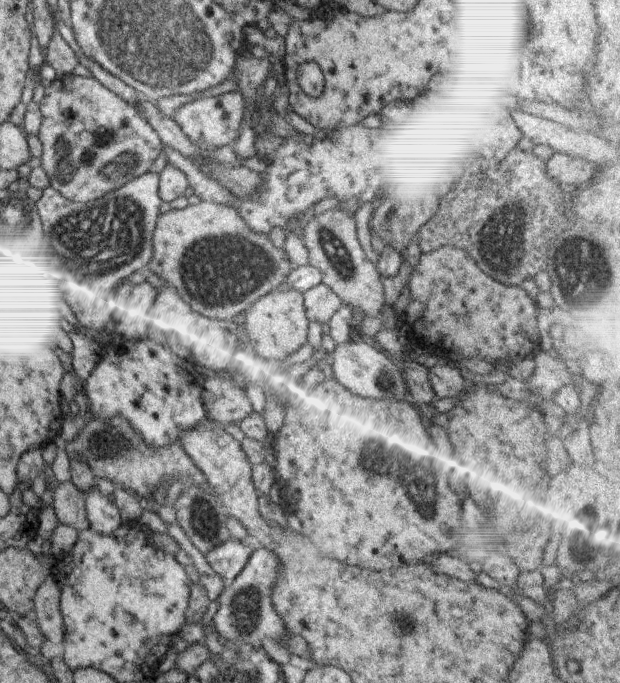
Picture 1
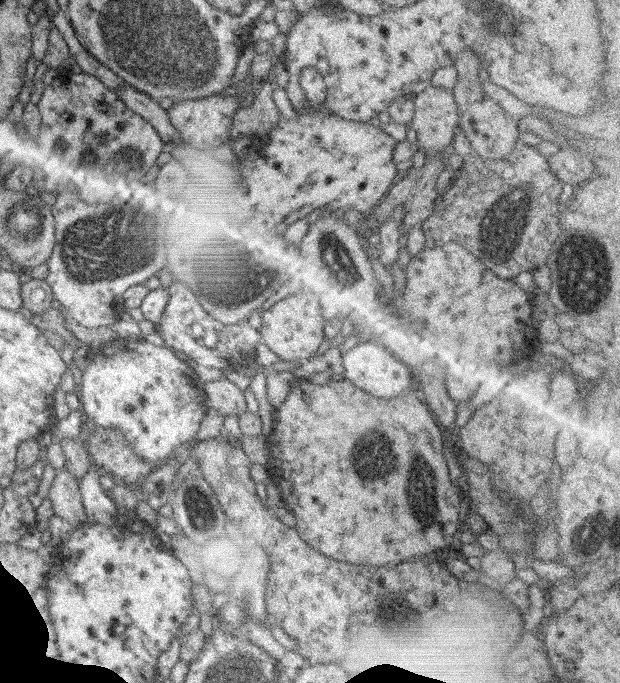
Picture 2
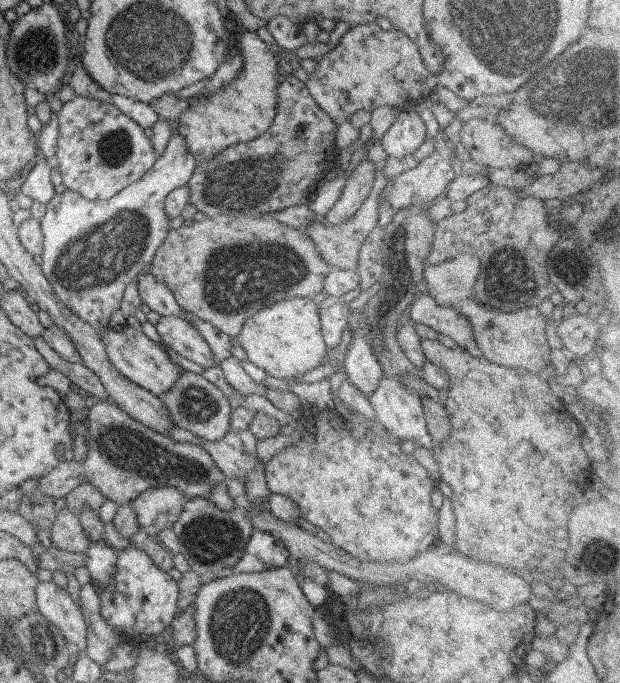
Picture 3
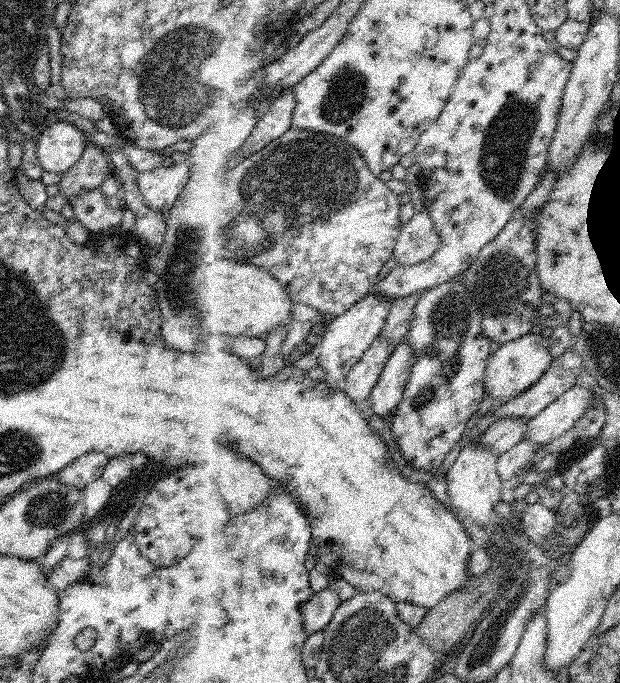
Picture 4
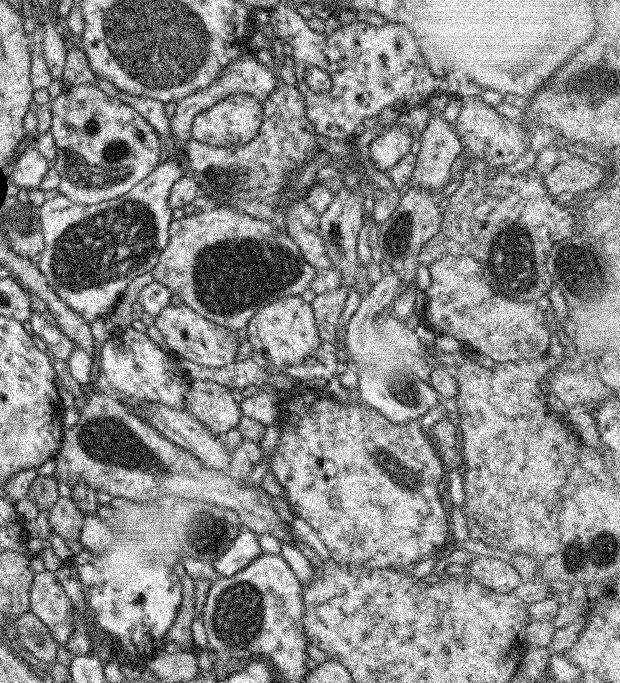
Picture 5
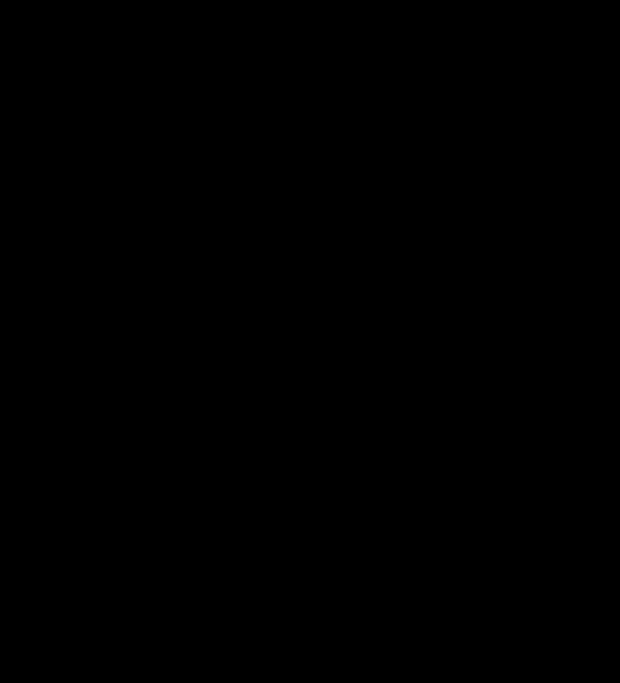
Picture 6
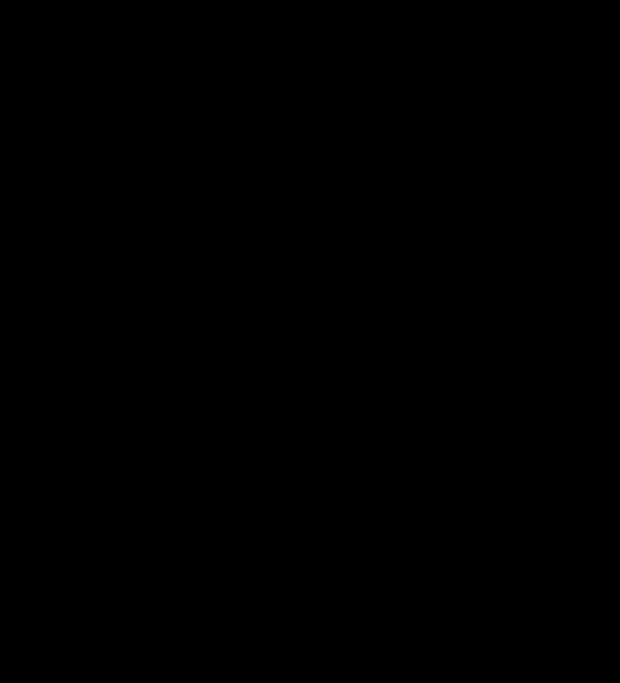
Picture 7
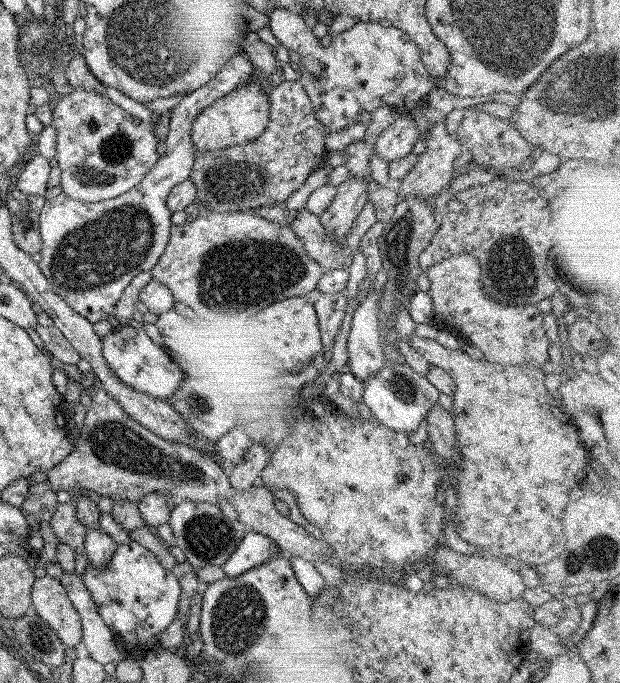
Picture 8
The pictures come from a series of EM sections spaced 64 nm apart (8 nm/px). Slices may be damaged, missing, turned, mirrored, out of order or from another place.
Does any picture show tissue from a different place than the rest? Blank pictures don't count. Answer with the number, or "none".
4

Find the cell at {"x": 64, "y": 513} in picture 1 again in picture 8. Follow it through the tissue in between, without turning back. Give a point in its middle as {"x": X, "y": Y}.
{"x": 67, "y": 530}

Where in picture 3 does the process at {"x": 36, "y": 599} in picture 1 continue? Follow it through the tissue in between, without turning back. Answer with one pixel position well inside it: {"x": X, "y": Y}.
{"x": 52, "y": 602}

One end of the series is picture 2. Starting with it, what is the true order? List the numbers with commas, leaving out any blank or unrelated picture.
2, 1, 5, 8, 3

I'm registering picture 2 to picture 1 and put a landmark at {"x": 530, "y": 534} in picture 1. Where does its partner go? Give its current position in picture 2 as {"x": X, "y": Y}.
{"x": 529, "y": 535}

